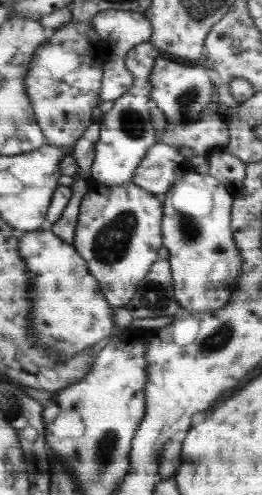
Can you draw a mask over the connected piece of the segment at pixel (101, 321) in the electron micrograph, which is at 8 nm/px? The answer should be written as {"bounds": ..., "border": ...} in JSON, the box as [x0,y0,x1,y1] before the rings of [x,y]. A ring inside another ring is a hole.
{"bounds":[16,228,113,359],"border":[[[51,228],[25,233],[16,243],[23,259],[27,262],[27,270],[32,281],[31,302],[33,302],[32,329],[36,336],[36,344],[43,345],[48,353],[57,355],[60,359],[70,359],[81,354],[87,346],[97,344],[113,332],[113,310],[107,304],[106,296],[102,293],[101,285],[95,280],[90,270],[87,270],[85,258],[75,252],[75,248],[62,237],[57,236]]]}

